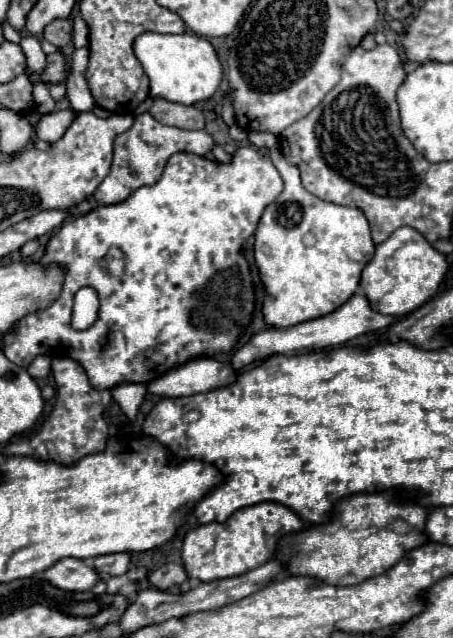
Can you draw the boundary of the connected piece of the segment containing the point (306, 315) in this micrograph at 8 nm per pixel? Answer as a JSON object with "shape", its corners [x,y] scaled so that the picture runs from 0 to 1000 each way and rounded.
{"shape":[[[558,204],[545,210],[545,219],[558,229],[572,229],[594,238],[603,260],[616,266],[629,285],[629,295],[611,307],[611,313],[585,326],[563,364],[563,411],[572,417],[572,429],[589,455],[581,473],[585,505],[603,514],[638,514],[651,511],[656,505],[678,505],[731,492],[735,486],[744,486],[744,480],[757,480],[784,461],[797,442],[797,423],[810,417],[810,411],[828,395],[815,348],[792,326],[766,326],[766,323],[713,317],[700,307],[682,304],[664,288],[656,260],[638,260],[629,254],[607,210]]]}

